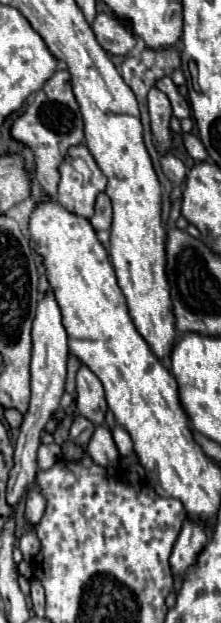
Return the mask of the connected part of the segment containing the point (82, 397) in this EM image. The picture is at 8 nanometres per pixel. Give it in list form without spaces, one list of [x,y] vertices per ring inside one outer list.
[[[84,364],[76,374],[76,408],[78,414],[90,420],[94,426],[102,426],[106,420],[106,400],[102,382]]]

